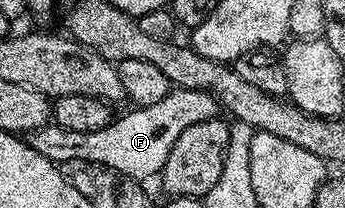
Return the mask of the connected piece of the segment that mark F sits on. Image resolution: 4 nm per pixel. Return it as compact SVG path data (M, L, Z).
M174 87L159 102L151 106L133 106L130 112L118 115L103 130L63 130L52 122L39 130L28 133L27 139L31 150L39 150L43 158L55 165L63 162L91 162L102 169L110 168L113 172L125 176L129 182L146 182L156 177L167 162L167 154L171 154L171 146L175 146L175 138L187 130L187 126L195 126L195 122L207 122L218 115L217 97L203 89L187 89Z

